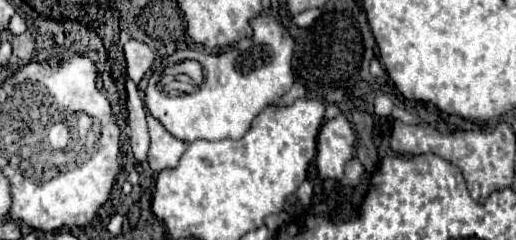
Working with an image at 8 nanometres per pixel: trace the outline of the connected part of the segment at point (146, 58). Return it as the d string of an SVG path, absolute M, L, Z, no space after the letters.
M129 40L125 44L125 58L127 58L127 76L137 84L145 72L153 66L155 54L145 42Z

